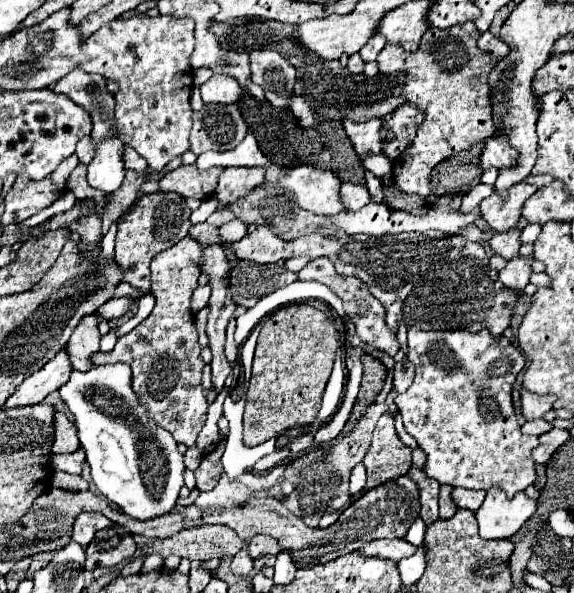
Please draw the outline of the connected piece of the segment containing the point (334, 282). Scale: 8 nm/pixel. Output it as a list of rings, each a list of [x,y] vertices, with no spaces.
[[[313,259],[303,271],[299,271],[299,279],[317,279],[317,281],[325,283],[327,287],[331,287],[331,291],[341,297],[343,307],[345,307],[345,313],[347,313],[347,315],[351,317],[351,321],[355,323],[357,335],[359,335],[365,343],[373,345],[375,349],[381,349],[381,351],[389,353],[391,357],[397,355],[397,351],[401,349],[401,345],[399,345],[395,333],[393,333],[393,331],[387,327],[387,323],[385,323],[385,307],[369,293],[367,285],[365,285],[363,281],[359,281],[357,277],[343,277],[343,275],[339,275],[339,273],[335,271],[335,267],[331,265],[329,259]]]

